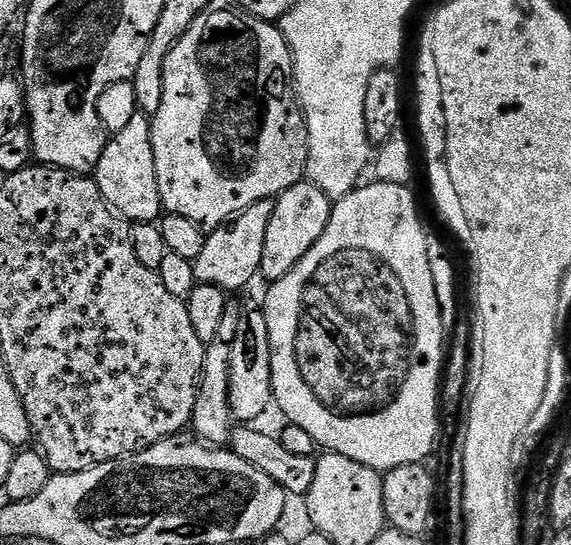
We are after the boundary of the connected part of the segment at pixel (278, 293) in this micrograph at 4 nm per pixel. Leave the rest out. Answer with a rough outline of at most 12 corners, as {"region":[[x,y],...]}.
{"region":[[409,185],[268,286],[273,400],[378,471],[439,434],[447,331]]}

